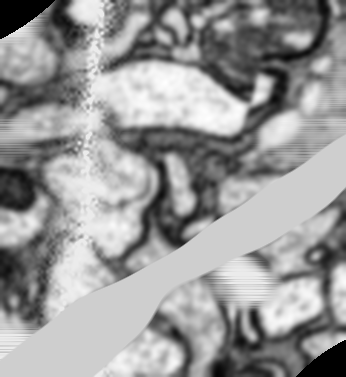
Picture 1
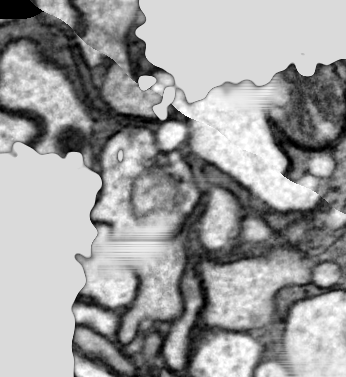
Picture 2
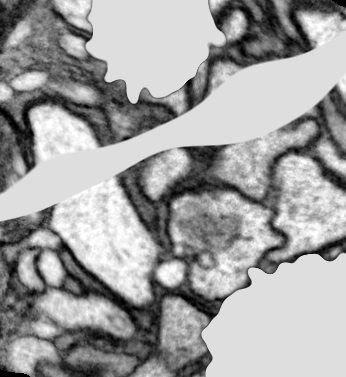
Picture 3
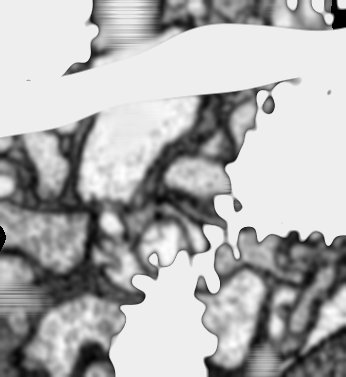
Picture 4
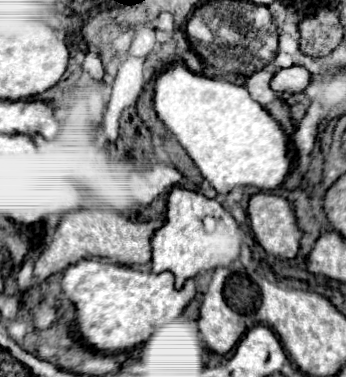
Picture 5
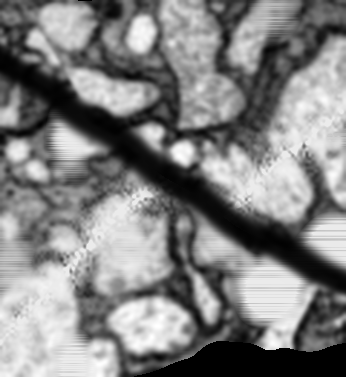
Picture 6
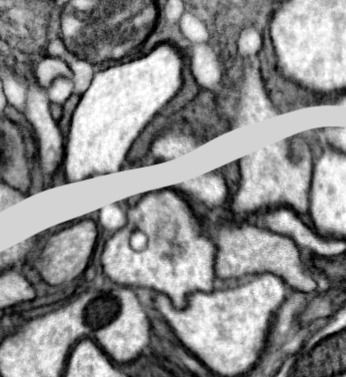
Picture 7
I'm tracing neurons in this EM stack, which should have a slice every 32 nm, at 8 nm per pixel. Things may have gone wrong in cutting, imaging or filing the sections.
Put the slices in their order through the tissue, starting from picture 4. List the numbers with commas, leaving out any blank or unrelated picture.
4, 6, 2, 3, 7, 1, 5

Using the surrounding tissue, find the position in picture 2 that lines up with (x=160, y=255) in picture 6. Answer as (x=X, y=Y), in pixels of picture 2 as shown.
(x=216, y=301)

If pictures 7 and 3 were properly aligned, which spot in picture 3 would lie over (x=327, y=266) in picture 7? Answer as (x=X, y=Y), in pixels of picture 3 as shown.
(x=262, y=46)

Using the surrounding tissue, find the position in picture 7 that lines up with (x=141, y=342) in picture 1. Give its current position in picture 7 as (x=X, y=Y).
(x=245, y=300)

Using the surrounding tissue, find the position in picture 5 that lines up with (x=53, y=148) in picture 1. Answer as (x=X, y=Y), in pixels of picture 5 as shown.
(x=246, y=232)

